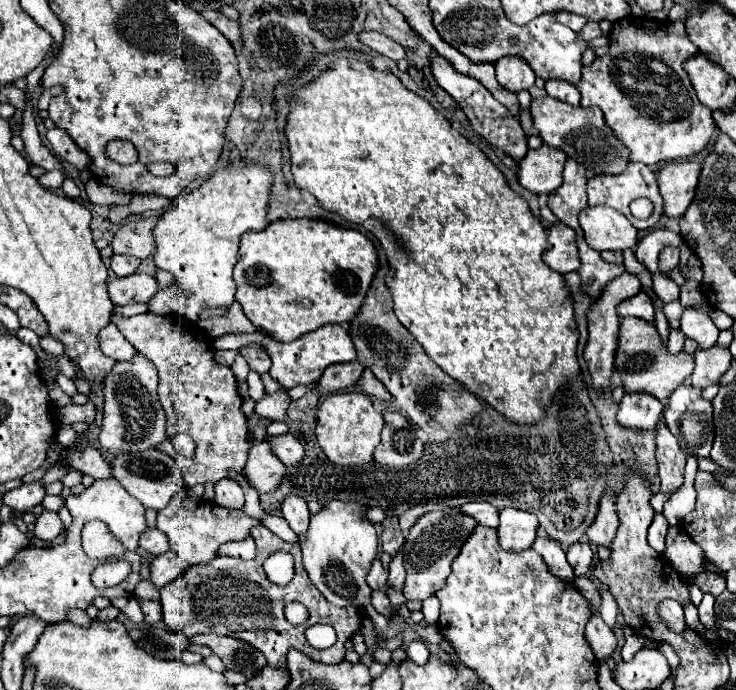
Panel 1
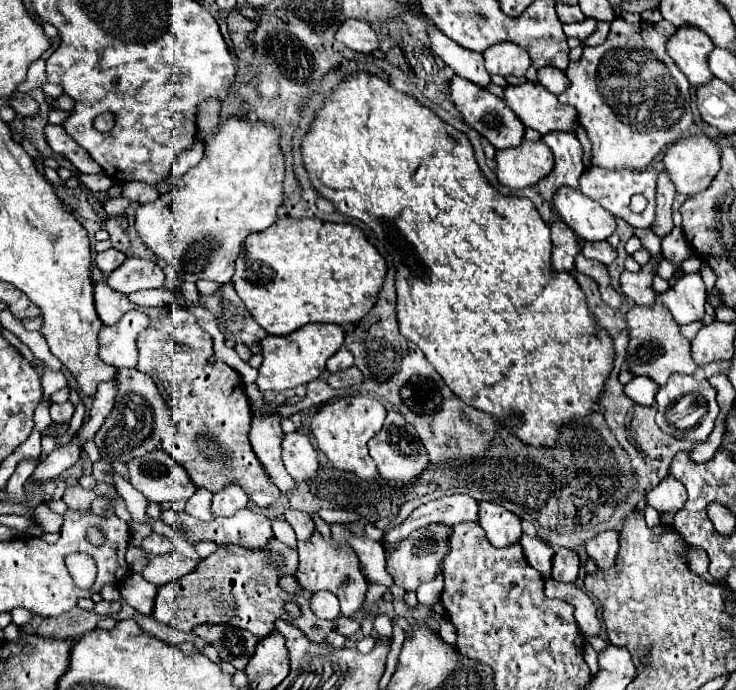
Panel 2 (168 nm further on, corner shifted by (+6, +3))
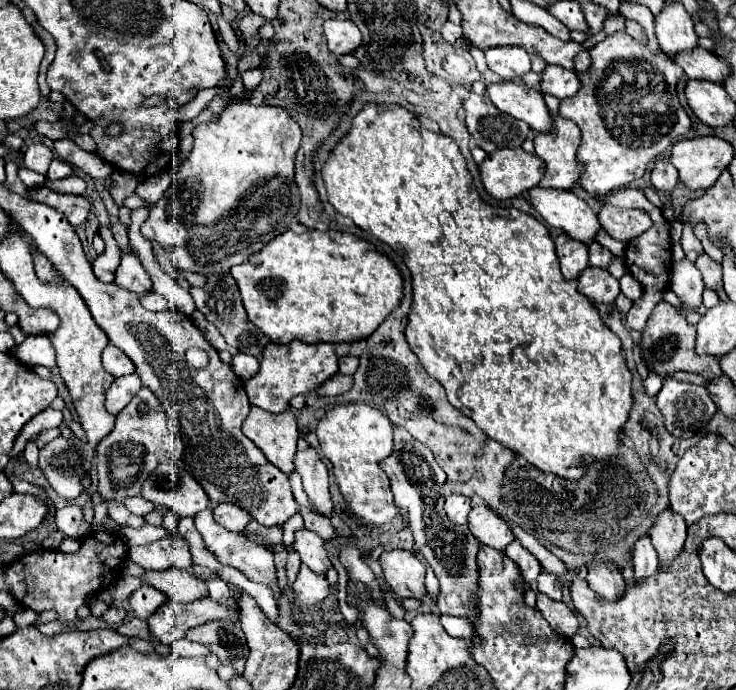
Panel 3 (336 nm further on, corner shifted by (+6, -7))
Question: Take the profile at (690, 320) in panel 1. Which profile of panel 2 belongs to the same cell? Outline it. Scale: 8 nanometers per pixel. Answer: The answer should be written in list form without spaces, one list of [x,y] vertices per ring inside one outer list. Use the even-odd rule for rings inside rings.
[[[684,273],[678,277],[676,285],[664,293],[654,291],[656,301],[666,305],[674,315],[678,325],[688,325],[704,317],[706,287],[700,273]]]

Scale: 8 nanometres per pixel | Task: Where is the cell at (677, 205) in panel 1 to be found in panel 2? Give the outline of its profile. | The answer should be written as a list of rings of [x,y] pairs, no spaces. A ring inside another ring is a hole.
[[[704,133],[680,137],[676,143],[672,143],[668,147],[668,151],[664,155],[664,167],[670,173],[670,177],[676,185],[676,191],[686,197],[692,197],[692,195],[700,193],[702,189],[706,189],[712,183],[712,179],[716,177],[716,173],[720,169],[720,147],[710,135],[704,135]]]

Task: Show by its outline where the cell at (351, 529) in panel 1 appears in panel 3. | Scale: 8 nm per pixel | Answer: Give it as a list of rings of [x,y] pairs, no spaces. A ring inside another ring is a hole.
[[[304,563],[300,565],[298,577],[292,585],[294,593],[296,593],[296,603],[300,609],[310,609],[314,603],[322,601],[328,597],[330,593],[330,583],[326,579],[326,575],[320,573],[312,573]]]

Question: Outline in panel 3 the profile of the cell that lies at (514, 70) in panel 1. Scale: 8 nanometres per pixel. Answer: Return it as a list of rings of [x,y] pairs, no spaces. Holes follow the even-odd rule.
[[[494,47],[486,49],[488,69],[498,73],[504,81],[518,81],[530,71],[530,57],[522,47]]]

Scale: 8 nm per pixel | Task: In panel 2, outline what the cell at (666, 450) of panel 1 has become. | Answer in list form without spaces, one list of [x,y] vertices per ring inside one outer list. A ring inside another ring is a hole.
[[[670,475],[646,495],[646,505],[654,507],[660,515],[678,513],[684,507],[684,501],[686,501],[684,485],[680,485]]]

